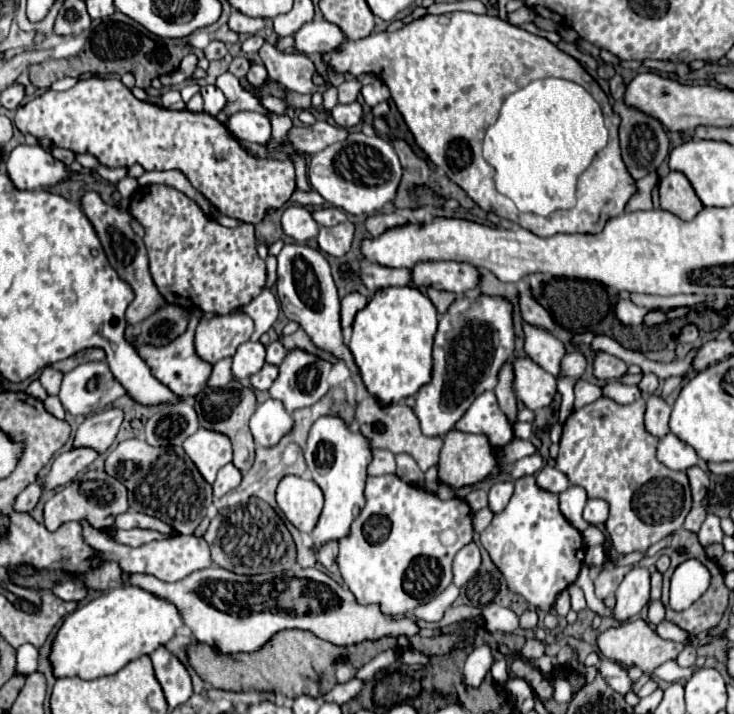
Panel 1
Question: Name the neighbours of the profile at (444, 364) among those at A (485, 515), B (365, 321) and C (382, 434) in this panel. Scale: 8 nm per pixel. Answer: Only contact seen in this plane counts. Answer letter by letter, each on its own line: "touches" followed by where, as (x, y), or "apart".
A: apart
B: touches (431, 357)
C: touches (420, 427)

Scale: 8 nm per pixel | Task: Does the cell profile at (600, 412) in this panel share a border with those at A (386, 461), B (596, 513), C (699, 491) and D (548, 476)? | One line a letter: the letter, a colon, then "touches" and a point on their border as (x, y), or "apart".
A: apart
B: touches (608, 506)
C: touches (689, 487)
D: touches (564, 474)

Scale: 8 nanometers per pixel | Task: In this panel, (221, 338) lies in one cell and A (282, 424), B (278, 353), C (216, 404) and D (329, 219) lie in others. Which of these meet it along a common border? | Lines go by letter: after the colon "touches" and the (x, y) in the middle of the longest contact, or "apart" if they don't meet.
A: apart
B: apart
C: apart
D: apart

